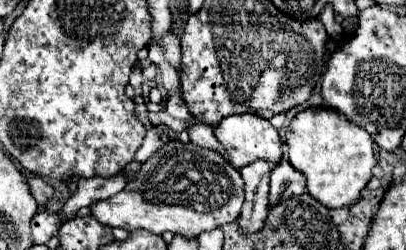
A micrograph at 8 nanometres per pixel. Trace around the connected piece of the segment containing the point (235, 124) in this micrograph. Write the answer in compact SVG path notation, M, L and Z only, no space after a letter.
M229 115L225 117L215 129L217 141L225 147L225 153L229 155L229 163L237 169L253 163L255 159L265 159L269 163L279 163L281 161L281 139L277 129L267 121L261 119L259 115Z

